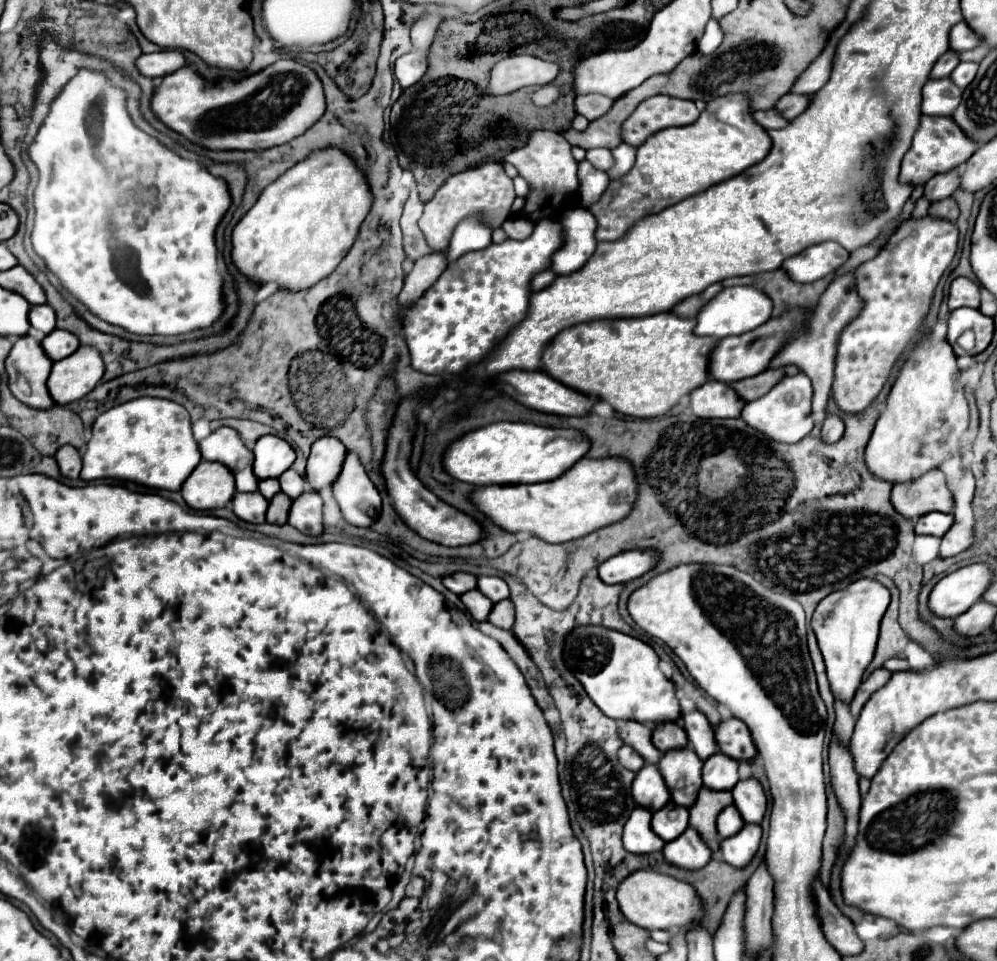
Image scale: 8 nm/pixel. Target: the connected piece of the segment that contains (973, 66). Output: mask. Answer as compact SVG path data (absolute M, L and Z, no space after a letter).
M960 62L960 66L950 74L950 78L954 80L956 86L966 88L974 80L976 72L978 72L978 64L976 62Z

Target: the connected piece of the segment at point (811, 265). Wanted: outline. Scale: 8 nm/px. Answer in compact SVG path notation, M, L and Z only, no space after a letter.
M822 242L786 260L782 268L796 282L814 282L838 270L846 260L848 252L842 246L838 246L838 242Z

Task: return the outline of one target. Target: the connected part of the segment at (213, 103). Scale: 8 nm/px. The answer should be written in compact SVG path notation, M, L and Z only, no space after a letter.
M178 50L142 54L136 62L144 76L164 76L152 98L156 116L200 146L212 150L264 150L280 146L304 134L326 112L326 96L318 74L296 60L276 60L242 80L224 78L220 82L206 82L184 64L186 60Z

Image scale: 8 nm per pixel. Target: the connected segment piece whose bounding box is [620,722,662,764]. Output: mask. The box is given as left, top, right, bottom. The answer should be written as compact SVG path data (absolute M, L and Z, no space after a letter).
M626 722L626 728L620 732L620 738L624 740L624 744L632 746L646 760L646 764L658 764L662 752L652 744L650 734L652 726L640 722Z

